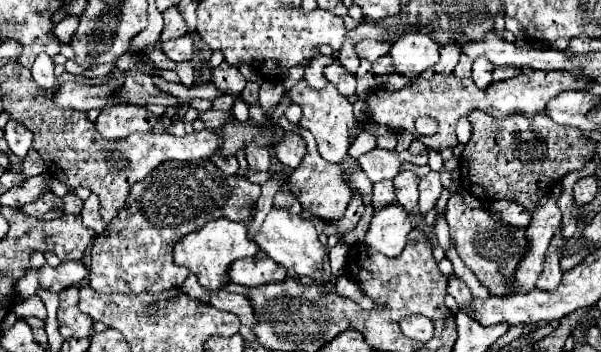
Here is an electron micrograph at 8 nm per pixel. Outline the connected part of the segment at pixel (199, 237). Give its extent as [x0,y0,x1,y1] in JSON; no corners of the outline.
[173,219,259,291]

